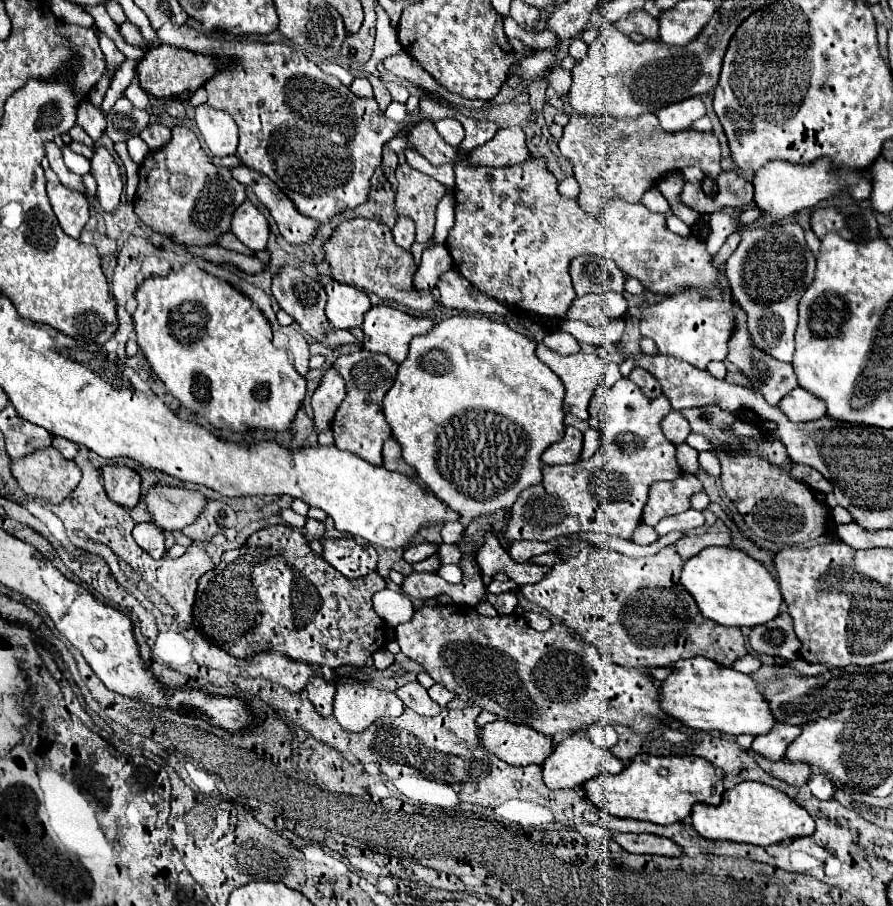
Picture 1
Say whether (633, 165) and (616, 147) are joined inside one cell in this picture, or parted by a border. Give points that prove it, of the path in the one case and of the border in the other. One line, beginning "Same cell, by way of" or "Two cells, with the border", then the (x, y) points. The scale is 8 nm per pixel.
Same cell, by way of (627, 161)

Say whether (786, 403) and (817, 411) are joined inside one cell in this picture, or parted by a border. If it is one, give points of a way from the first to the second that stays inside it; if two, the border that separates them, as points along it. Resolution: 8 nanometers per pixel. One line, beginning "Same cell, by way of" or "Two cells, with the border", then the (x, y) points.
Same cell, by way of (801, 411)

